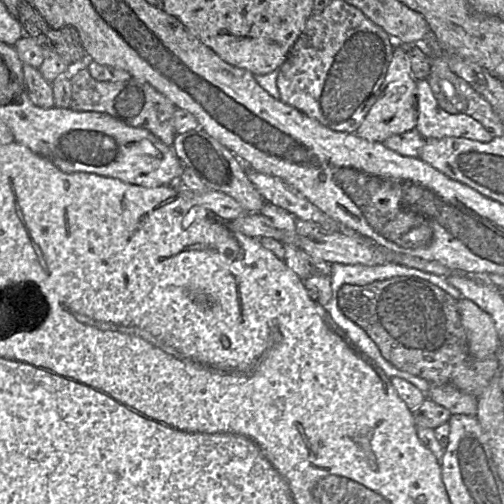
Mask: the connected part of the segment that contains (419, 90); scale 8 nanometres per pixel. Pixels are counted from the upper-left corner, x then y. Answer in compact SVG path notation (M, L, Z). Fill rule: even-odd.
M418 80L416 85L417 123L415 130L425 139L463 137L489 142L494 137L481 123L454 109L442 109L437 104L428 80Z

